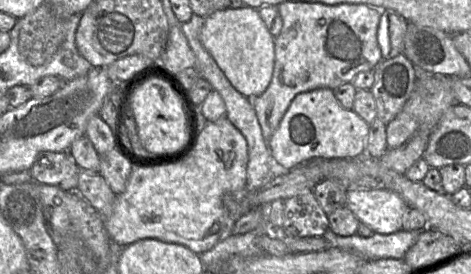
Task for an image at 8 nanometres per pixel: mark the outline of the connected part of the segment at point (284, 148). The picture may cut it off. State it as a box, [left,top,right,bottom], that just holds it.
[268,88,369,169]

